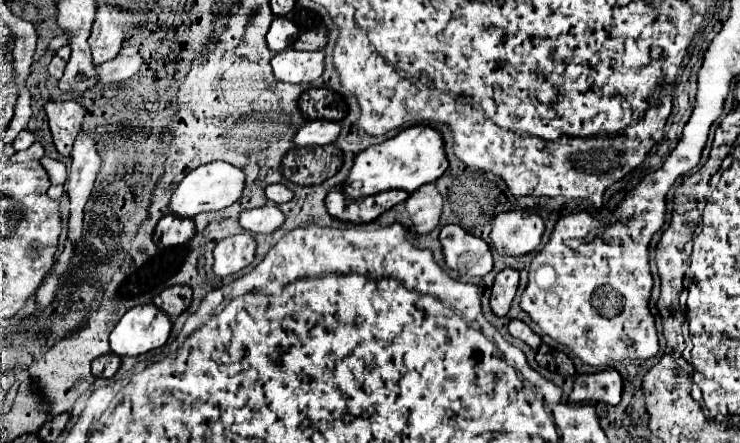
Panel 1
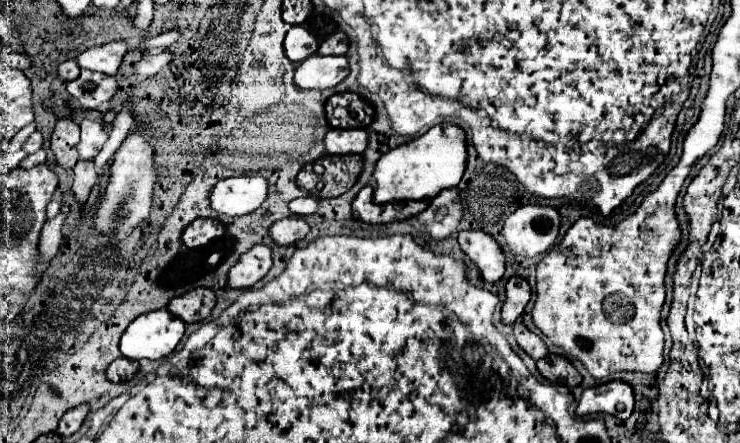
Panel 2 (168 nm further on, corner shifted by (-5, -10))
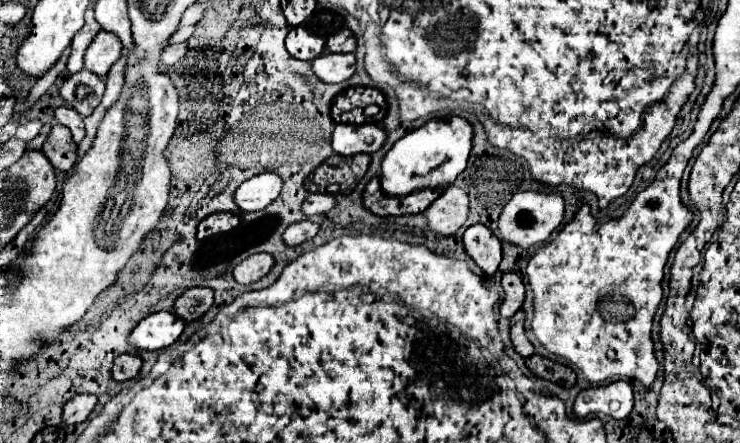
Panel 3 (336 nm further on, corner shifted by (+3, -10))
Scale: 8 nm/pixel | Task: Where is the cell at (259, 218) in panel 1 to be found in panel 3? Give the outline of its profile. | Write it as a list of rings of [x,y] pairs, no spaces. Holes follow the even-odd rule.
[[[302,220],[296,224],[290,224],[284,232],[284,242],[286,246],[298,246],[306,240],[310,240],[314,234],[318,232],[318,224],[310,222],[310,220]]]

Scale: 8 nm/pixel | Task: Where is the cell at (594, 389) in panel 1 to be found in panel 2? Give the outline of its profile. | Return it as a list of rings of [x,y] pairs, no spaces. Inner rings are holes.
[[[612,380],[608,384],[584,390],[576,408],[576,414],[586,416],[586,414],[596,414],[596,412],[606,412],[620,420],[626,420],[632,414],[632,410],[634,410],[632,386],[620,380]]]

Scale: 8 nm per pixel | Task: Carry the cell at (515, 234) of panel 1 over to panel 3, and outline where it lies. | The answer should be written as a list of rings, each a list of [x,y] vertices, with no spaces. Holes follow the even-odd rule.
[[[516,192],[500,214],[498,230],[506,242],[516,244],[516,246],[526,250],[534,244],[542,244],[544,240],[548,240],[550,234],[554,232],[554,228],[562,222],[562,216],[564,216],[562,196],[540,194],[540,192]]]

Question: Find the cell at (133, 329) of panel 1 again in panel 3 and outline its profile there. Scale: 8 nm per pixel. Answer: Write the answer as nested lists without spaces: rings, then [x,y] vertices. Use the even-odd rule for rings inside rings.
[[[154,312],[138,322],[128,334],[128,344],[138,350],[160,350],[172,346],[184,330],[184,320],[172,312]]]

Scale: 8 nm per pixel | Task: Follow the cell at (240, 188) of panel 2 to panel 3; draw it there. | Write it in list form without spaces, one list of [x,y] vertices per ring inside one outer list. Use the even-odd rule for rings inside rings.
[[[262,172],[242,182],[234,192],[234,204],[240,212],[264,210],[280,194],[282,180],[274,172]]]

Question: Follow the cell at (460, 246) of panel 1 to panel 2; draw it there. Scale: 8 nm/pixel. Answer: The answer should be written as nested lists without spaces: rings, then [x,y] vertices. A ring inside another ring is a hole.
[[[462,230],[460,248],[476,262],[486,282],[498,282],[504,274],[504,252],[494,236],[482,230]]]

